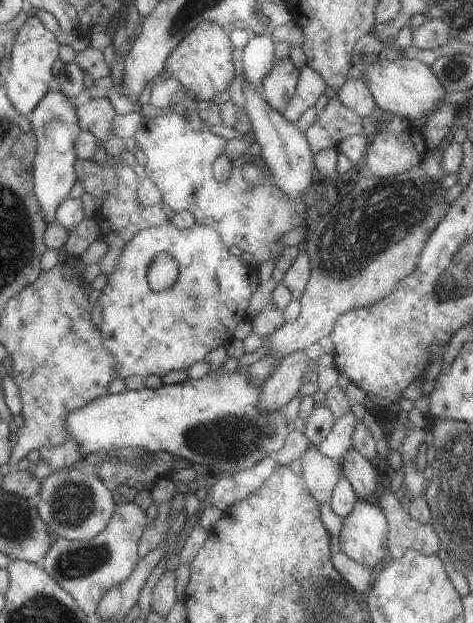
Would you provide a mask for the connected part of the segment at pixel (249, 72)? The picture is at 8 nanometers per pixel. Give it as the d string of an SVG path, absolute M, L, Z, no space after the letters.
M268 35L262 37L254 37L248 39L246 47L242 49L242 77L244 81L252 83L256 87L256 91L260 91L262 79L270 73L270 69L274 67L274 41Z

